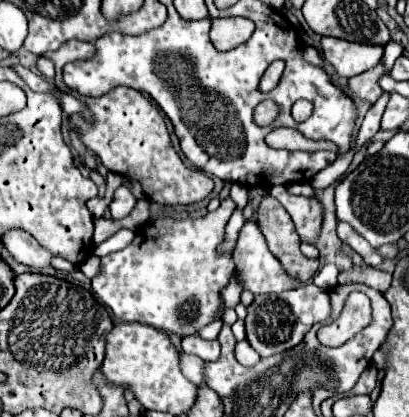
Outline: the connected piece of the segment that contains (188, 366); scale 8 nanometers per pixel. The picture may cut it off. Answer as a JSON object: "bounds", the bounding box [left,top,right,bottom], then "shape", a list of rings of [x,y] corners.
{"bounds":[181,352,205,386],"shape":[[[181,352],[181,356],[183,356],[183,374],[197,386],[205,384],[205,362],[185,352]]]}

